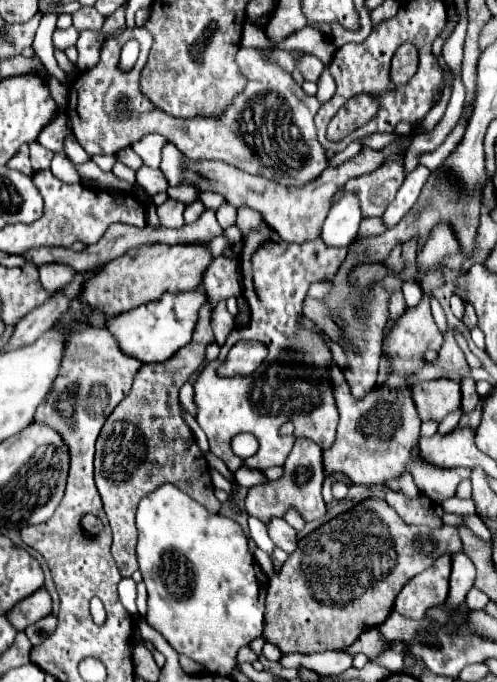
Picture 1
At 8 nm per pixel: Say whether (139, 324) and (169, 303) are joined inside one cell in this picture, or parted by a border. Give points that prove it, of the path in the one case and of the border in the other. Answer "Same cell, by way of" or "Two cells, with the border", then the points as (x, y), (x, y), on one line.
Same cell, by way of (153, 336)

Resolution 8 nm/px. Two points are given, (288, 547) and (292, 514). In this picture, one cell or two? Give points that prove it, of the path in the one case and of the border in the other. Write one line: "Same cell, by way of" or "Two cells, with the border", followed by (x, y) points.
Two cells, with the border (282, 517), (283, 520), (285, 520), (285, 522), (289, 524), (289, 526), (292, 526), (297, 531), (297, 533)

